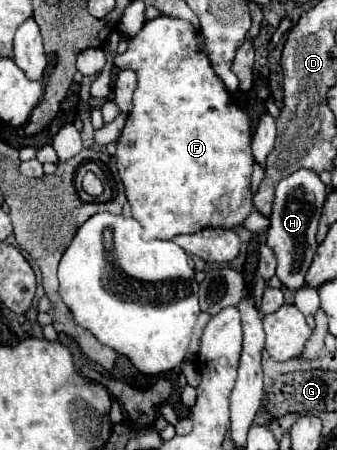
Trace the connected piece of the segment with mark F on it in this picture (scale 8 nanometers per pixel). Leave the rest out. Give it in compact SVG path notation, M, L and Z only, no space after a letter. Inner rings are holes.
M156 17L128 43L128 51L116 55L116 67L132 69L138 77L134 107L116 143L116 167L126 187L132 217L142 225L144 239L174 239L180 233L196 233L208 227L234 229L250 215L250 175L254 157L250 151L252 127L248 115L232 101L224 81L212 71L204 51L204 35L186 19Z

